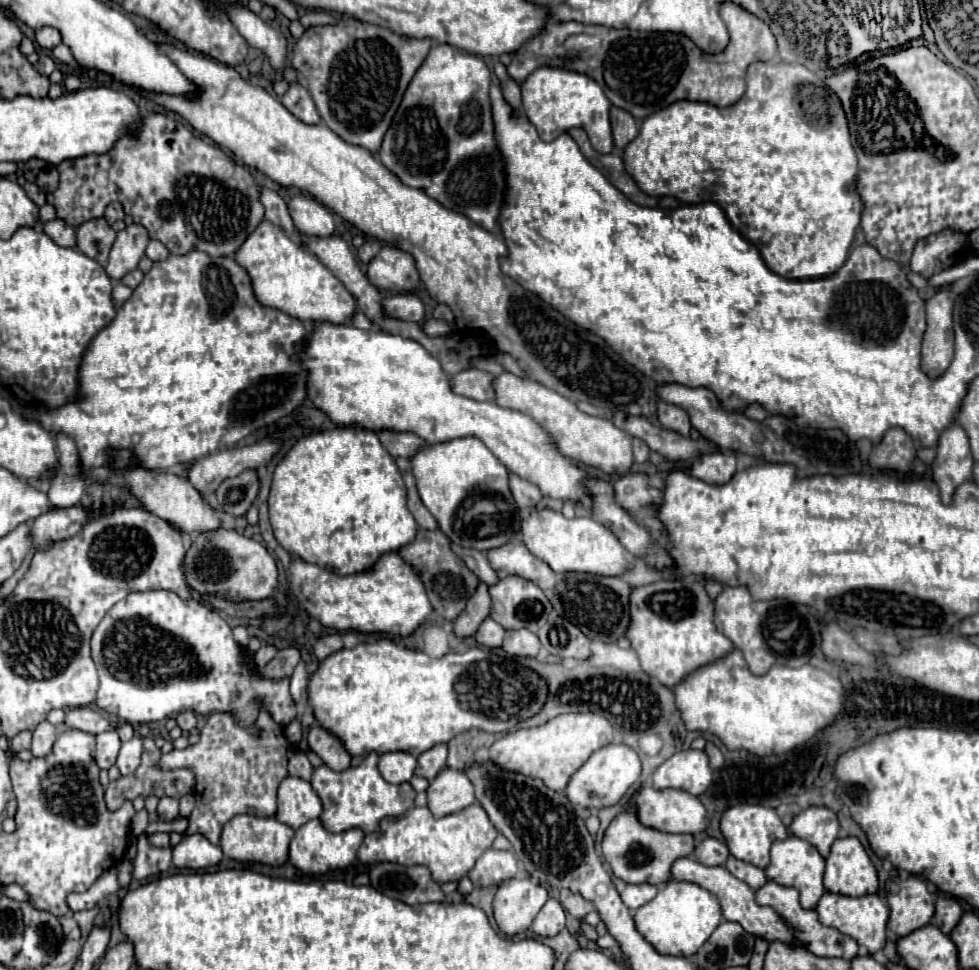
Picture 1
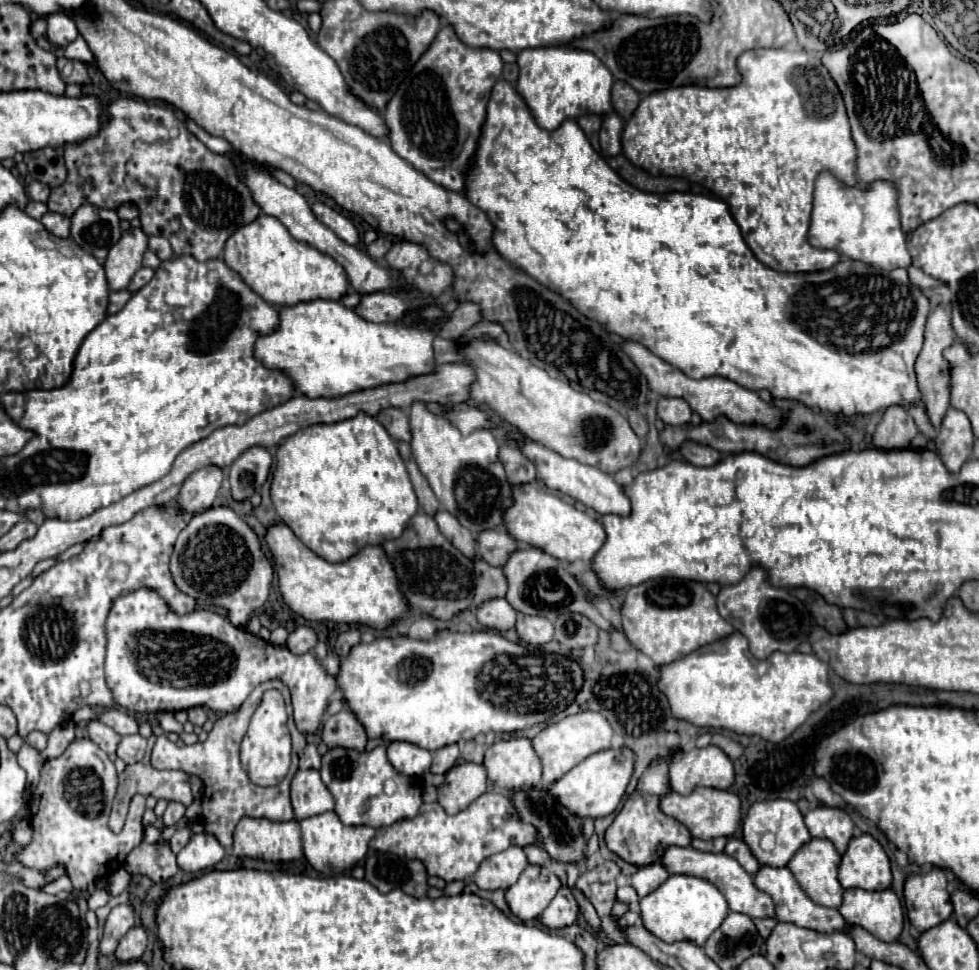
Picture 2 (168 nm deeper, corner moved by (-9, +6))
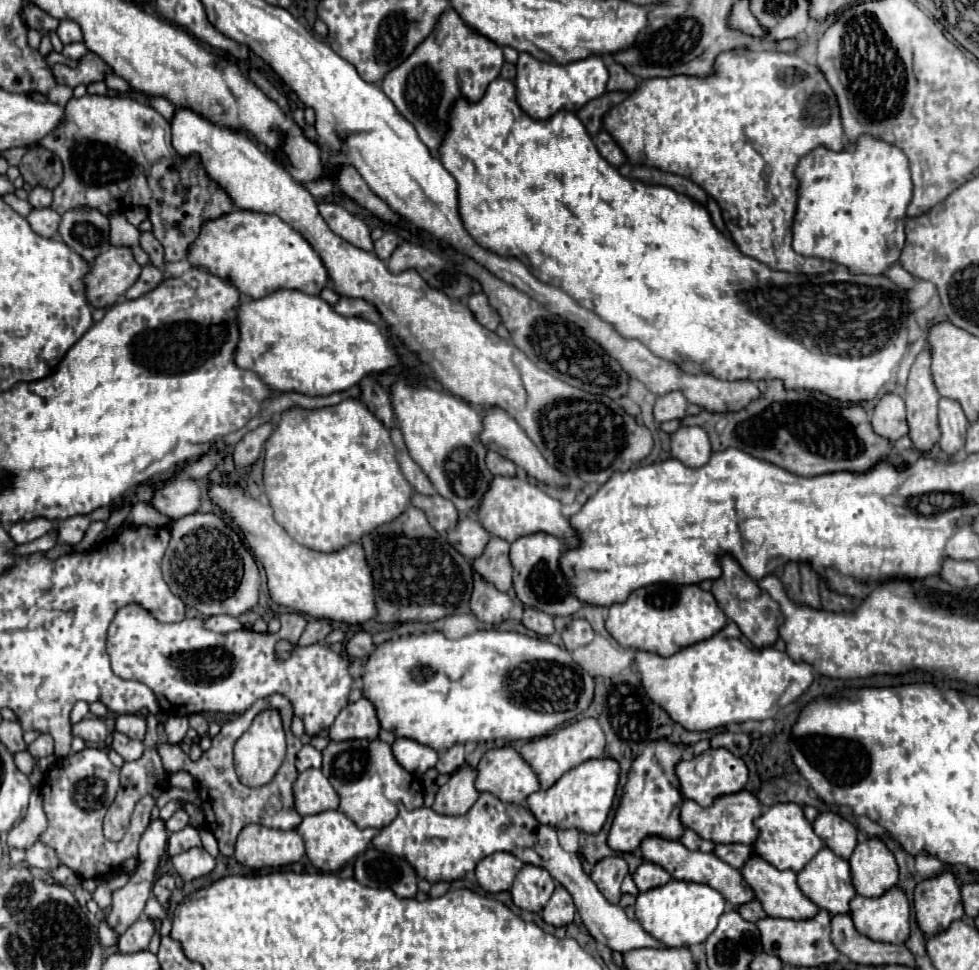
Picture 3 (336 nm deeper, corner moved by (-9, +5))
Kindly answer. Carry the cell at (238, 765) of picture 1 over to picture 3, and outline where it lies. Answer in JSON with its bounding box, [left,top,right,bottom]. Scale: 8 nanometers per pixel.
[159,694,303,856]

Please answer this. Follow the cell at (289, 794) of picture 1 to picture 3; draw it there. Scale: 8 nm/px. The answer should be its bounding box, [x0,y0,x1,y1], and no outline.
[293,768,339,816]

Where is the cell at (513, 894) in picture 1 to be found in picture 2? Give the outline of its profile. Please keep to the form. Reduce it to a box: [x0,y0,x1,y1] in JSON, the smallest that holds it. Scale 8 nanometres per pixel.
[505,865,561,921]

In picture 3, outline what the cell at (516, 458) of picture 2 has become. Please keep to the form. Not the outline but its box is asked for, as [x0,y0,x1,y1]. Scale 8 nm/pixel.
[485,450,515,476]

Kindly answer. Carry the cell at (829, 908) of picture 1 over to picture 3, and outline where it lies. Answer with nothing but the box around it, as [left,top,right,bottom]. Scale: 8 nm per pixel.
[851,886,911,944]

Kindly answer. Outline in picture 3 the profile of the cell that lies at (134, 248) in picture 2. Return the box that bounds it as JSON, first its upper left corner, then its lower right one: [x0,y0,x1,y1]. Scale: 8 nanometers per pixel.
[83,246,141,308]

